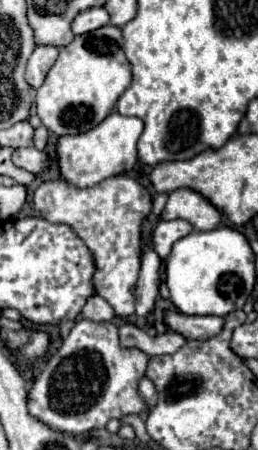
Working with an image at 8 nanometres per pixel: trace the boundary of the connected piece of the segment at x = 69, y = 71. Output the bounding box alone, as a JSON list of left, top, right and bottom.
[36,25,132,137]

